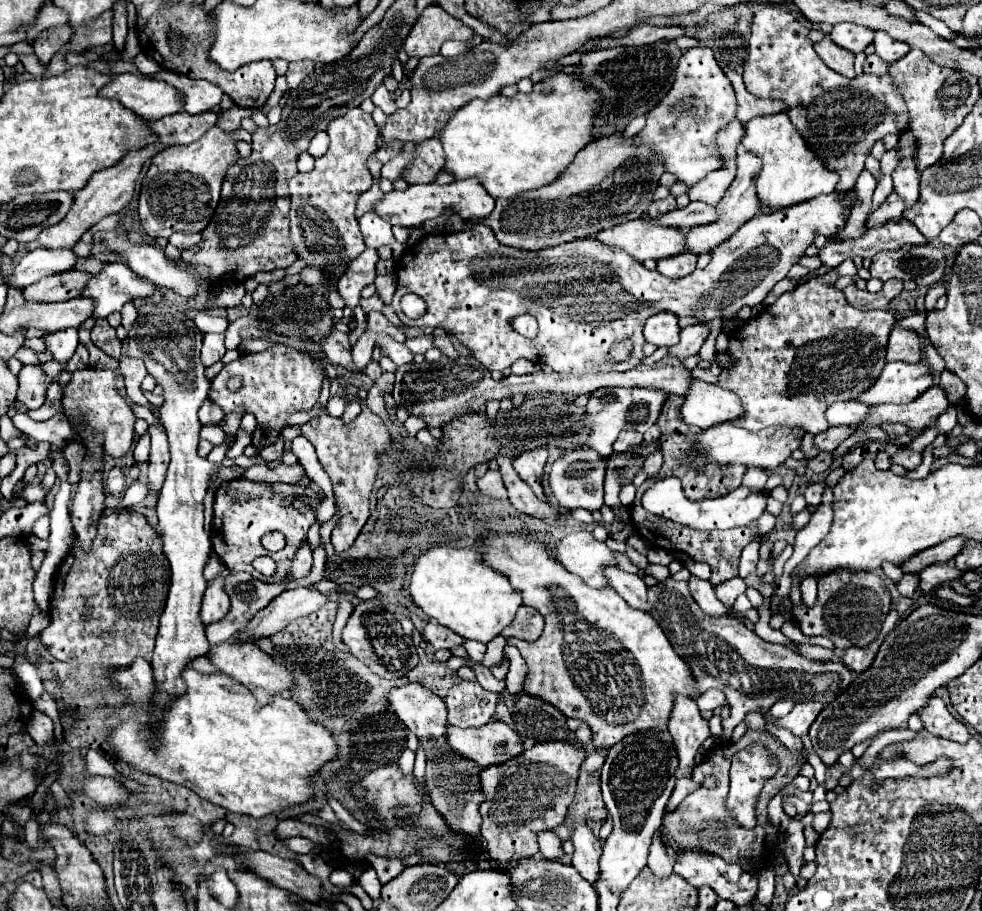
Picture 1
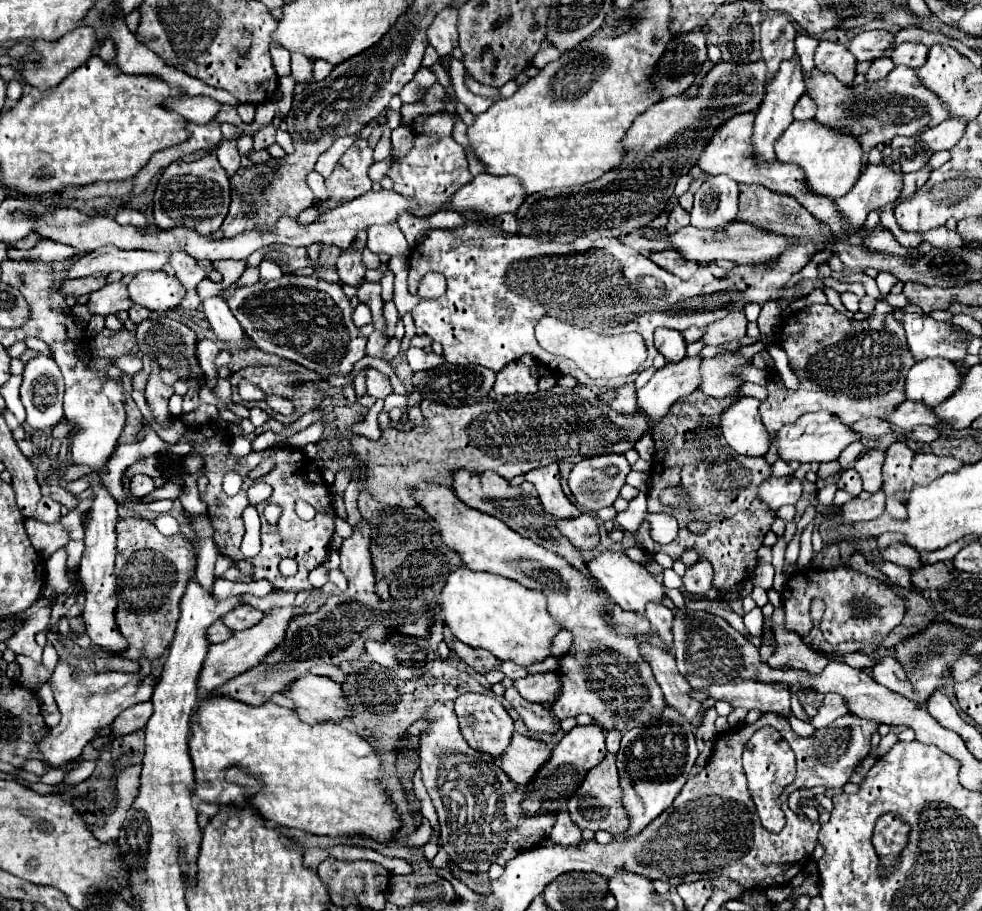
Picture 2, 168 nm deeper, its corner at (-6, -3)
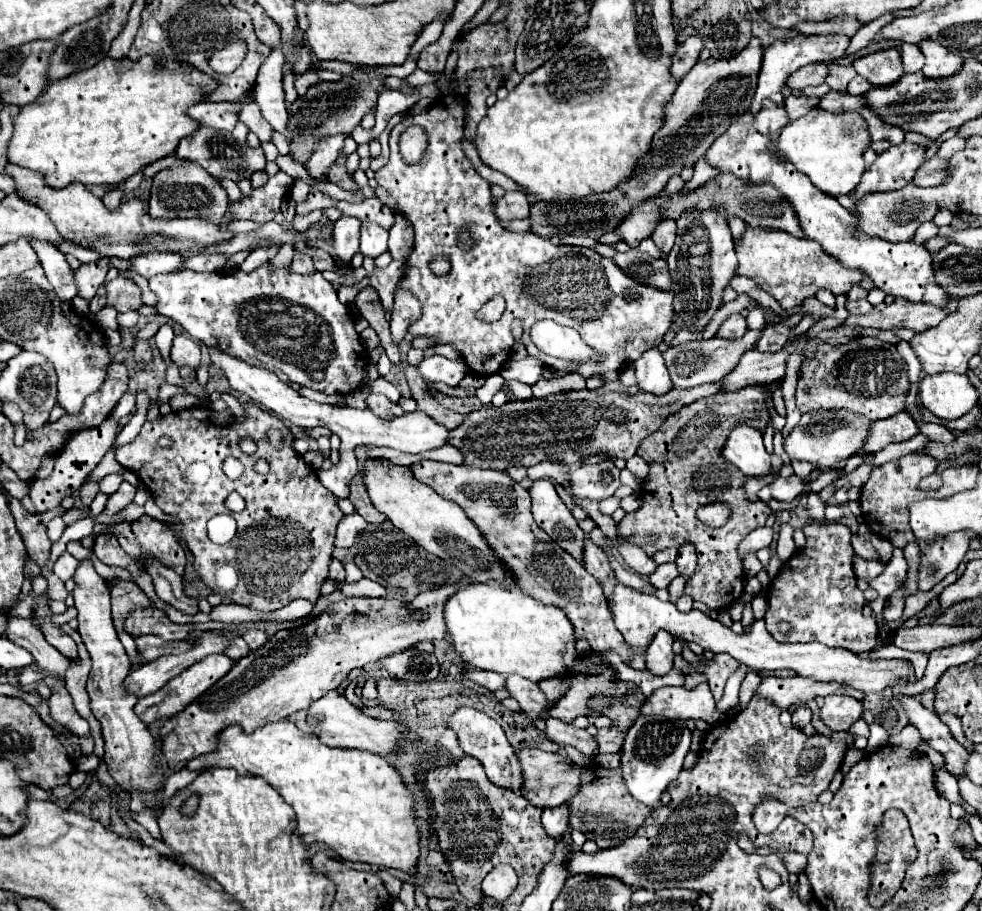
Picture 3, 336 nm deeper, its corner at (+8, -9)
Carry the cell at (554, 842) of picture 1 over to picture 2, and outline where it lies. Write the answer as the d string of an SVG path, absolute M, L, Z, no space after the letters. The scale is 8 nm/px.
M560 811L560 815L556 815L556 823L552 827L552 835L550 835L550 841L556 843L556 845L566 845L566 847L574 847L574 845L580 845L582 843L582 837L580 837L580 829L572 823L568 811Z

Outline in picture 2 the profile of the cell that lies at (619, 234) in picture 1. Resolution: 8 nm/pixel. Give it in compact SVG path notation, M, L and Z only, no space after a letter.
M728 223L726 227L718 229L718 231L708 231L708 229L698 229L692 225L680 227L680 231L676 233L666 233L660 229L650 229L650 227L642 227L636 229L636 233L640 237L646 237L650 241L662 241L662 243L670 243L676 247L676 251L688 259L688 261L698 261L698 263L706 263L706 261L732 261L736 265L742 263L768 263L774 261L776 255L780 255L780 251L784 251L786 247L786 237L782 235L774 235L774 233L766 233L762 229L756 229L748 223Z

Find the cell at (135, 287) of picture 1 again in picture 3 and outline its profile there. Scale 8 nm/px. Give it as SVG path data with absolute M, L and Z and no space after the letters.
M266 261L262 267L250 273L240 269L234 273L196 273L186 269L176 275L154 275L148 281L150 289L158 295L158 305L154 309L160 315L180 323L190 337L202 341L206 347L216 347L246 361L248 365L268 369L284 381L292 381L326 395L348 395L356 391L364 379L368 355L358 333L354 331L354 319L348 313L348 307L338 301L332 283L328 283L318 271L310 275L298 275L292 273L290 267L272 269Z

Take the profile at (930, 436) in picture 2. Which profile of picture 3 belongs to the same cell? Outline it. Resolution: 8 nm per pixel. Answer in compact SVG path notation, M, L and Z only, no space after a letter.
M902 411L886 421L874 421L870 427L870 441L864 445L864 449L876 453L890 443L908 441L918 433L920 433L920 427L914 421L914 417L910 417L908 411Z

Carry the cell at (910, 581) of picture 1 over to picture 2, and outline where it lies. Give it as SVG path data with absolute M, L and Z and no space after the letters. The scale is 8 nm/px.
M884 561L884 563L882 563L882 573L884 573L894 585L898 585L898 587L902 587L902 589L908 589L908 591L914 589L914 585L912 585L912 573L910 573L906 567L896 567L896 565Z

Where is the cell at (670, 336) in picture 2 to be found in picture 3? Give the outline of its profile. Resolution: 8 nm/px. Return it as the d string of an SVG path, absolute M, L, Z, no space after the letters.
M656 347L642 353L642 357L634 361L634 367L636 367L636 385L640 391L652 395L666 395L674 387L668 369L664 365L662 353Z

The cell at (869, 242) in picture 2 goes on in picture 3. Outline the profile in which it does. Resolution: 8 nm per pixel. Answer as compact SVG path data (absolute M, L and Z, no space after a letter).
M764 101L758 115L750 111L744 117L738 117L728 131L714 141L714 145L706 151L706 159L712 167L718 167L722 173L734 173L740 179L764 181L772 183L786 199L792 201L796 215L804 233L818 241L824 251L838 257L842 265L862 269L878 289L892 297L900 297L908 303L930 303L934 307L944 309L950 301L950 295L936 283L932 271L932 255L924 245L916 243L890 243L878 237L862 237L856 233L856 219L850 211L846 211L834 197L816 189L812 181L802 175L794 165L776 153L776 139L780 131L788 125L788 115L784 103Z

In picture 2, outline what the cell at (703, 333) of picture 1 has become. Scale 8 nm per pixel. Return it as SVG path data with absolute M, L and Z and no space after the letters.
M736 311L736 315L728 315L724 319L718 319L706 327L706 333L700 337L704 345L722 345L730 341L738 341L746 335L748 321L744 313Z

